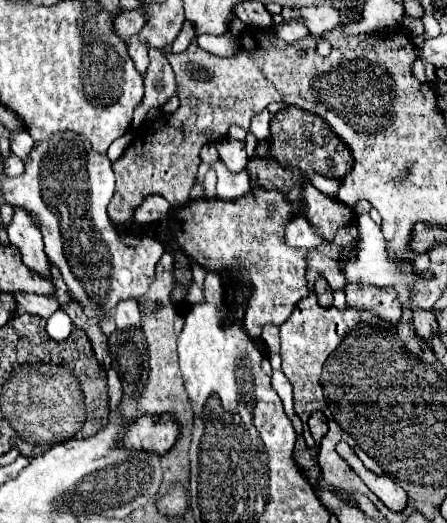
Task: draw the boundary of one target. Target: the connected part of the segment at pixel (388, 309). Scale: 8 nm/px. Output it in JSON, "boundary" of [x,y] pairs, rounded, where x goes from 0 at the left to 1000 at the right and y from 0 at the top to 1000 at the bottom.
{"boundary":[[[774,543],[779,585],[796,593],[823,593],[868,620],[886,620],[899,600],[881,551],[841,551],[810,543]]]}

